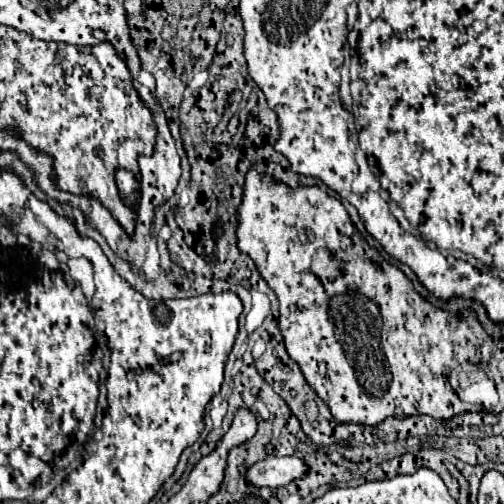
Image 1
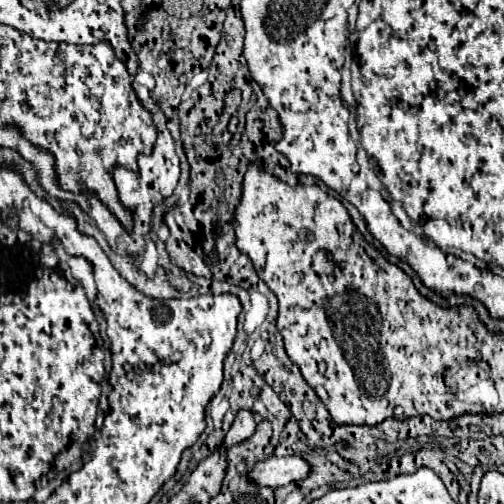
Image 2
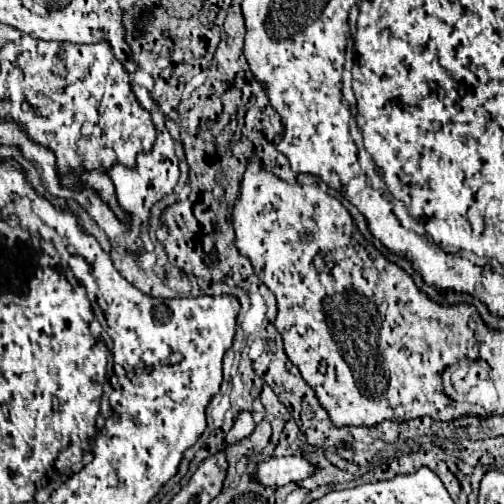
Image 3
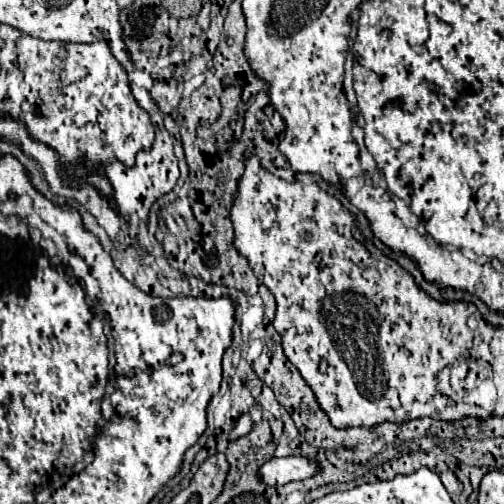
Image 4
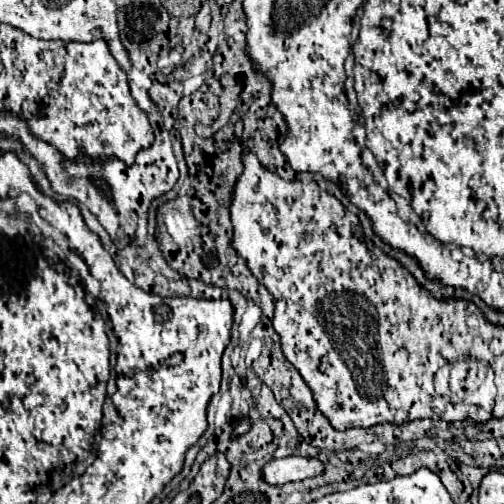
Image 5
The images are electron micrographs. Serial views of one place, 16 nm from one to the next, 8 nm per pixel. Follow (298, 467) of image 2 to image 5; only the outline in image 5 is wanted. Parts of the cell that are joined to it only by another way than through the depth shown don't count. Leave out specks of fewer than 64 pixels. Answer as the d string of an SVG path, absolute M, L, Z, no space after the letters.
M288 456L288 458L274 458L262 468L262 478L266 484L282 486L294 480L304 480L310 476L320 474L320 462L302 456Z

